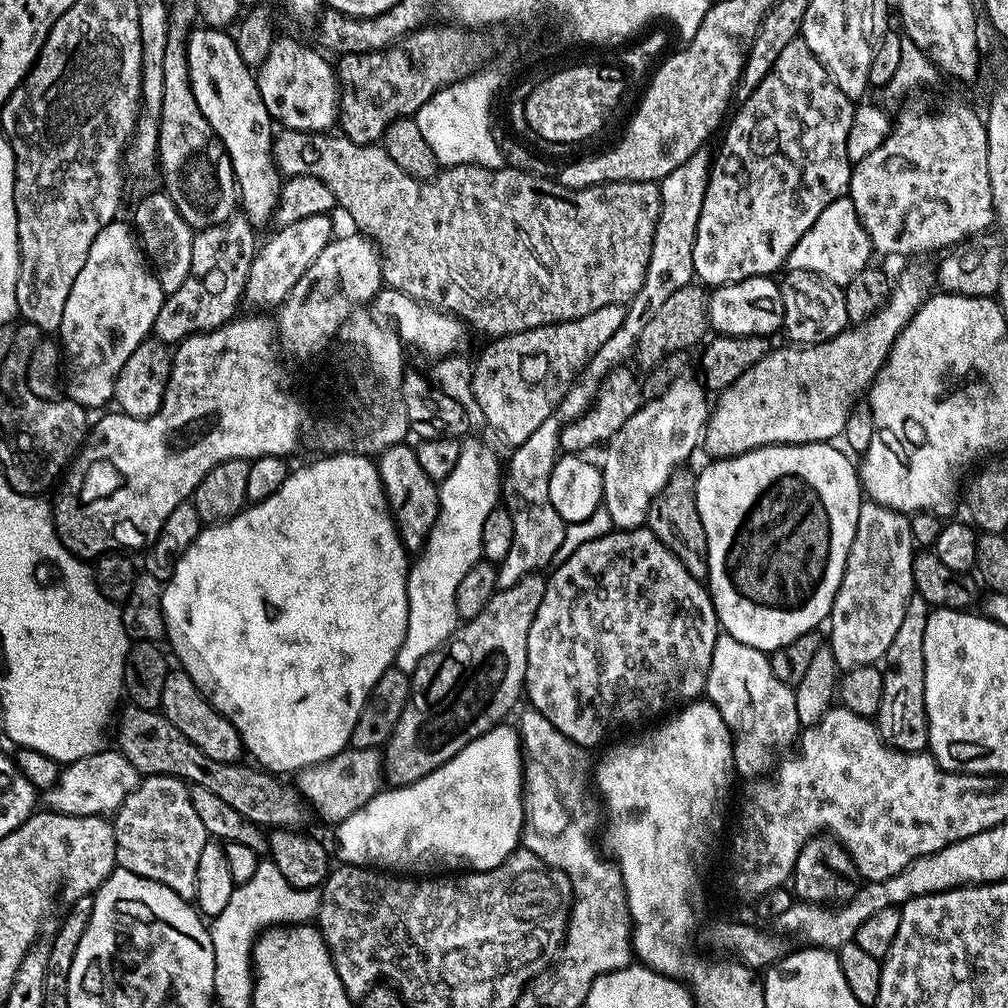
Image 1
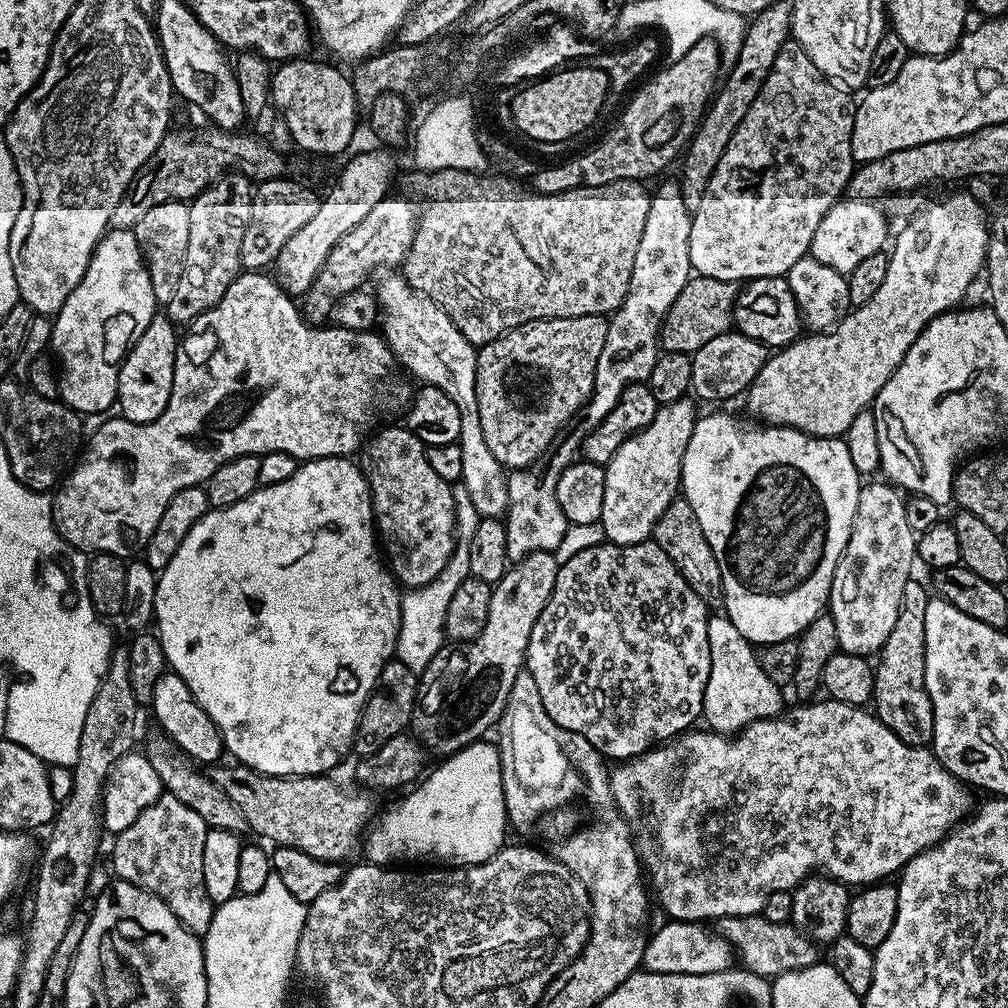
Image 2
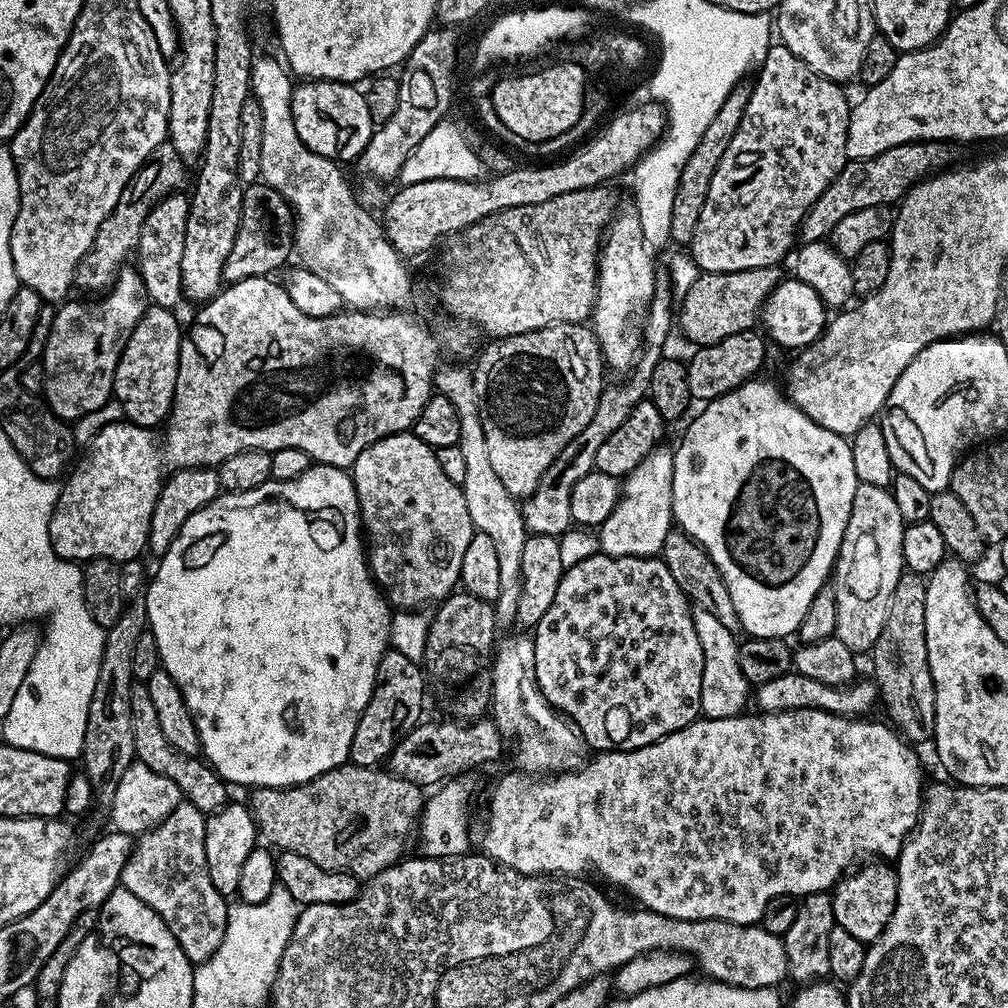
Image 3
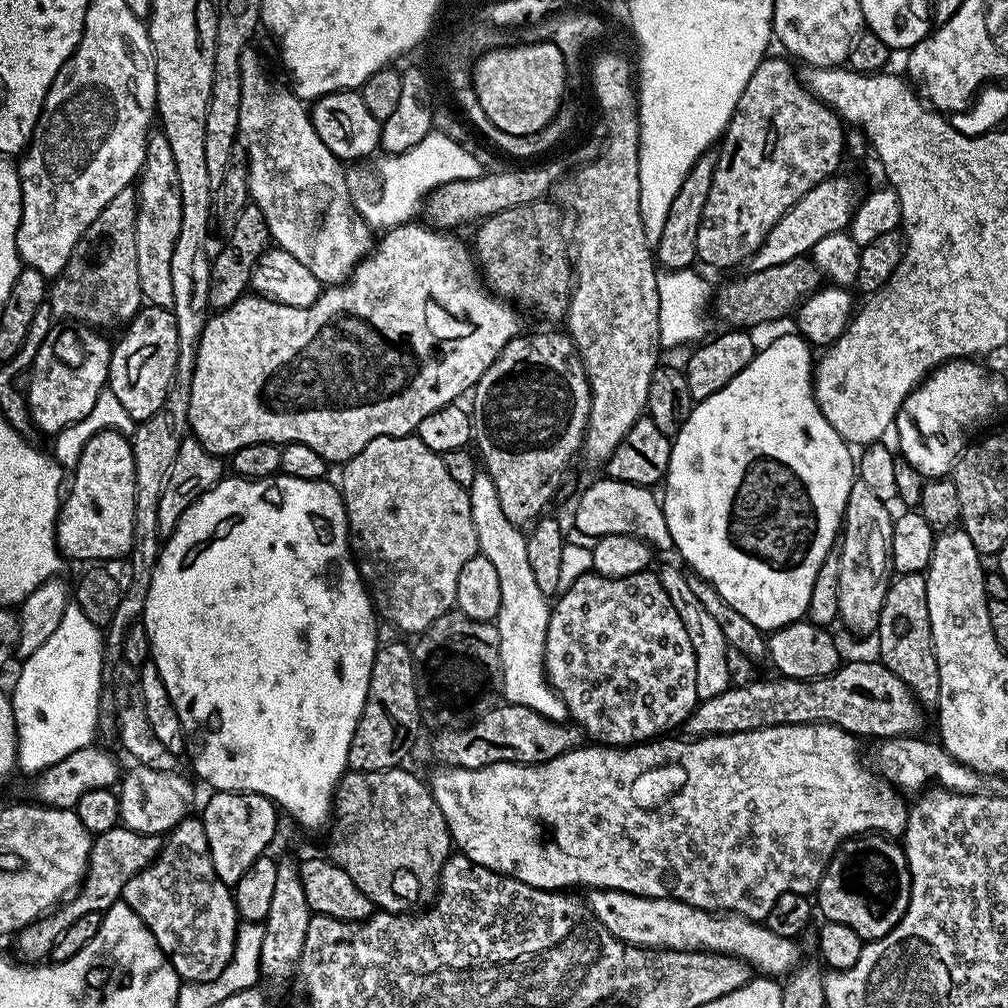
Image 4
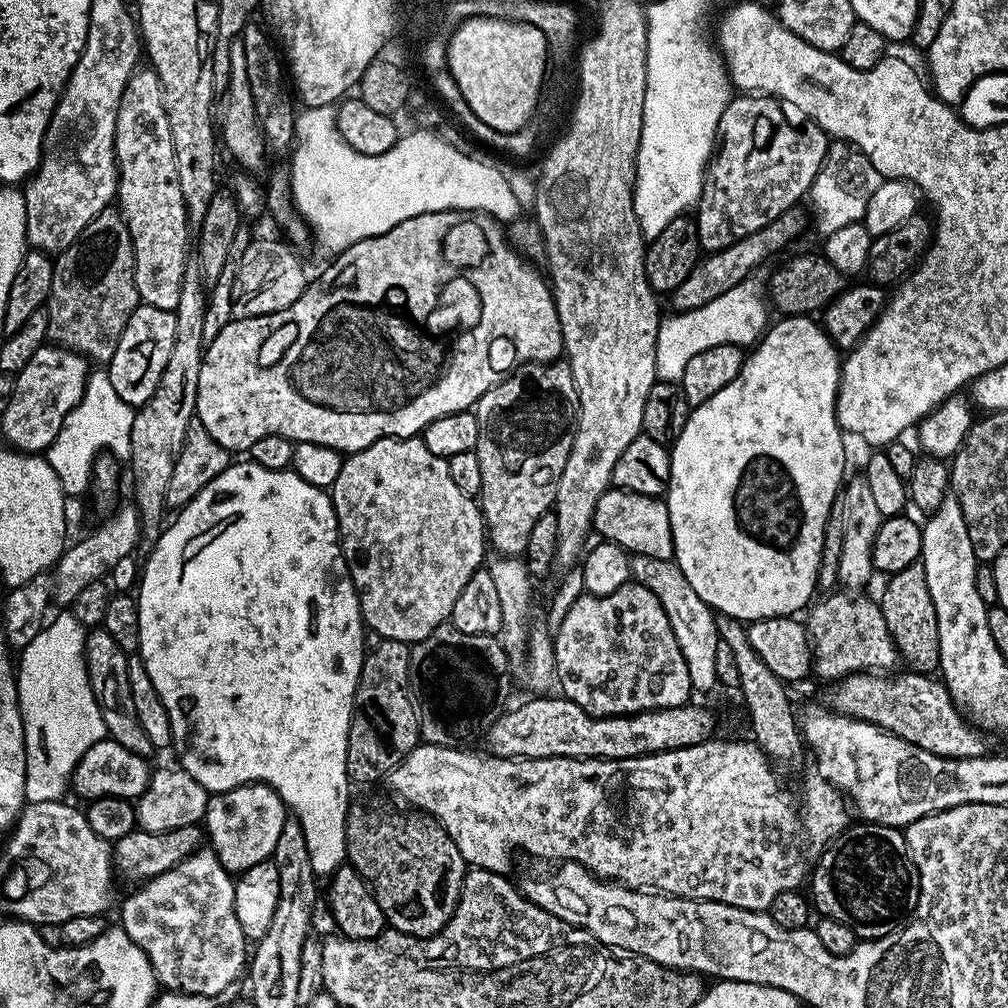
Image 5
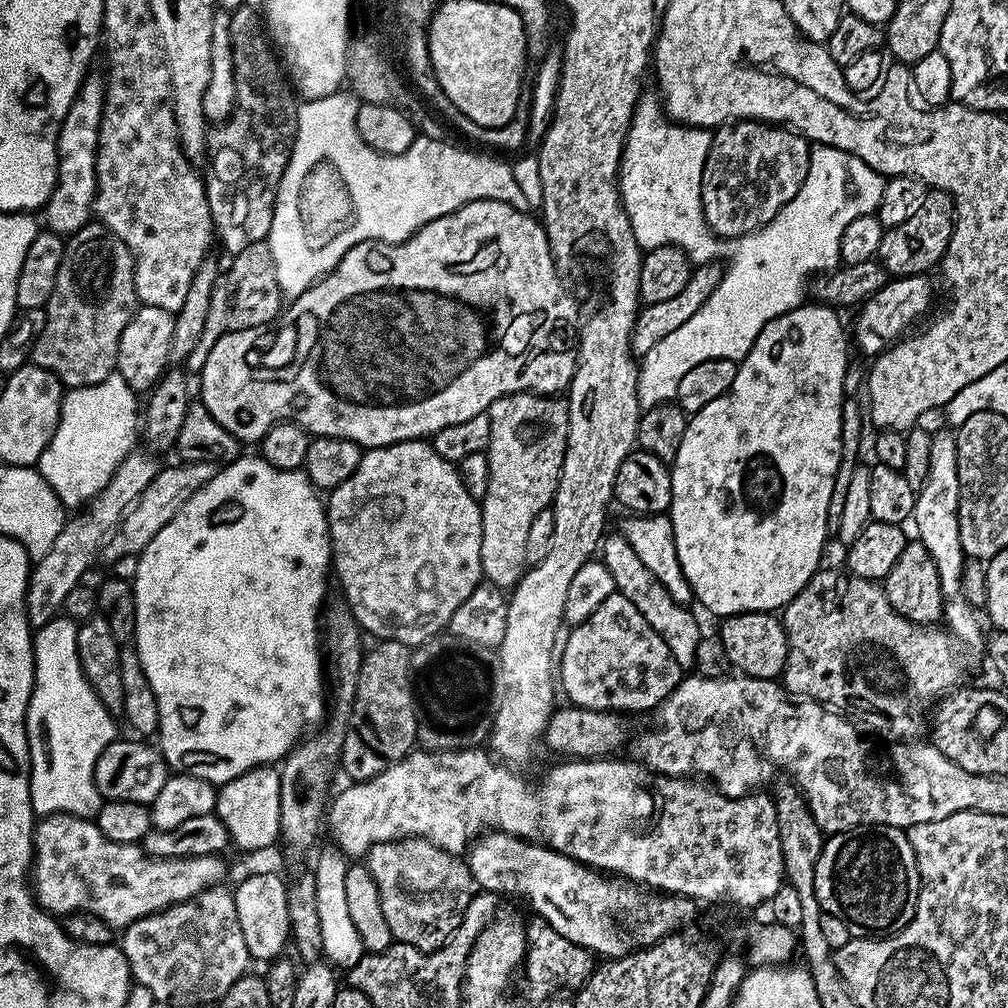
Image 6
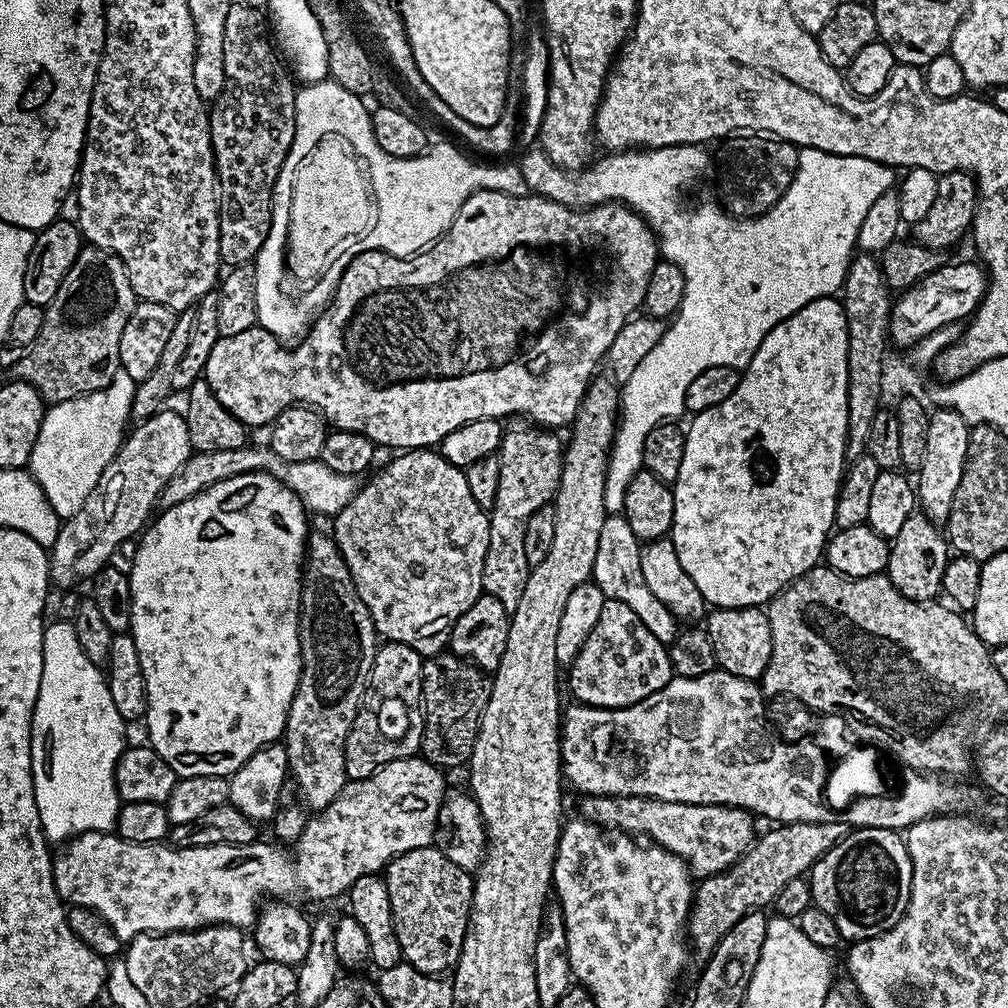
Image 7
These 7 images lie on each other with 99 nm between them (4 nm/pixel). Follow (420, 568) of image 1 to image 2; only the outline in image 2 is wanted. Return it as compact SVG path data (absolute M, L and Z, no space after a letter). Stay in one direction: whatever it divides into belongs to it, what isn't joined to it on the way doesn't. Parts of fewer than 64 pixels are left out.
M463 486L455 489L456 494L456 548L452 552L450 562L438 578L434 578L426 586L414 588L403 593L400 602L400 629L396 635L395 659L402 661L414 673L421 673L430 666L430 658L445 647L444 623L446 610L450 607L450 598L454 598L454 590L462 586L462 582L470 575L470 550L468 543L474 538L474 530L478 530L478 522L482 517L474 510L474 502L470 502L470 494Z

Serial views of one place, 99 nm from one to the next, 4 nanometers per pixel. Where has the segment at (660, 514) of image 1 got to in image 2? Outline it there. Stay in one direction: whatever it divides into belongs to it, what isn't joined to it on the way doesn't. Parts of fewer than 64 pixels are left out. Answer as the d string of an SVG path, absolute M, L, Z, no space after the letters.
M678 496L672 500L662 517L655 523L652 539L669 555L675 568L687 578L687 584L702 598L709 609L716 610L723 605L722 574L717 559L714 558L709 542L702 533L702 526L699 525L698 518L695 517L694 510L691 509L687 499Z

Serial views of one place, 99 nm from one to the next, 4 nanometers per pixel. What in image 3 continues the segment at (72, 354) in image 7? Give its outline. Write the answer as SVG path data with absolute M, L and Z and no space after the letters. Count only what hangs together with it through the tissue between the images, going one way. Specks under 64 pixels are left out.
M171 142L158 145L149 154L148 161L132 175L132 181L126 186L126 190L122 190L114 210L110 210L102 226L98 226L98 234L94 234L90 250L86 250L86 254L78 262L74 281L77 289L100 294L112 287L121 268L129 263L128 255L131 257L135 253L142 226L150 210L154 210L154 206L161 204L167 196L183 189L180 187L184 184L184 168L186 162L180 157L178 150L174 150Z

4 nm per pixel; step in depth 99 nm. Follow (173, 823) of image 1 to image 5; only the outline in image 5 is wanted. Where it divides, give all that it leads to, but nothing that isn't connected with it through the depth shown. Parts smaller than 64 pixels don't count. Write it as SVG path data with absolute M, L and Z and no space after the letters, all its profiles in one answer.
M200 847L194 854L190 854L190 858L166 870L166 874L145 880L137 888L140 889L125 898L118 924L148 955L161 989L182 995L214 996L240 980L239 976L242 976L246 968L246 941L242 926L238 926L238 914L234 914L236 885L222 862L218 862L211 847Z

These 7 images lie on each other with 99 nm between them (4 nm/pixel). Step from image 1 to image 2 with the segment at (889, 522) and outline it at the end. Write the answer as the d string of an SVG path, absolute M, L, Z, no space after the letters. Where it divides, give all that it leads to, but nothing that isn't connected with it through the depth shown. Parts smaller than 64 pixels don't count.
M865 483L860 489L852 533L834 570L826 605L838 629L839 651L865 658L875 657L890 638L890 630L898 622L902 590L913 575L912 560L914 564L917 559L918 536L906 523L905 497L891 483L883 483Z

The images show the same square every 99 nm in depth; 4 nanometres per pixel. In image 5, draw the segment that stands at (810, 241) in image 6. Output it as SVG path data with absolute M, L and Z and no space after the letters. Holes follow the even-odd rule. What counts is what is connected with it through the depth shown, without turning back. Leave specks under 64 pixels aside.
M843 142L829 143L824 165L812 183L810 201L812 212L816 215L816 228L821 237L834 234L834 230L842 230L842 226L863 221L866 206L870 202L870 194L878 190L882 177L860 149ZM756 278L744 280L734 290L726 290L717 300L696 309L694 314L672 314L672 317L661 319L656 343L656 375L660 380L679 382L686 362L710 346L738 344L752 346L757 343L769 327L769 305L766 303L766 292Z

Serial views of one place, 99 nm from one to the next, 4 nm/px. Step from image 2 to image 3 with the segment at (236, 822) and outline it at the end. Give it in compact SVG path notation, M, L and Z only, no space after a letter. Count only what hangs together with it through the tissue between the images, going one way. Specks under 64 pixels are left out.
M133 683L130 690L130 710L134 722L134 750L139 763L150 766L150 770L158 770L158 774L166 774L174 786L178 786L181 797L187 803L195 806L199 812L211 814L229 803L229 785L216 773L216 769L209 766L200 756L182 754L162 734L158 726L158 714L154 710L154 702L150 702L150 690L147 683Z

